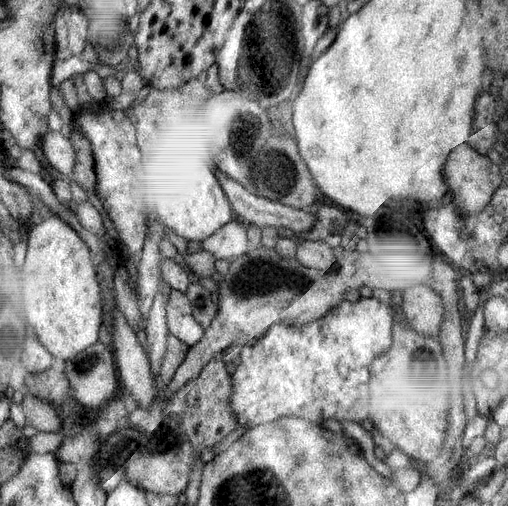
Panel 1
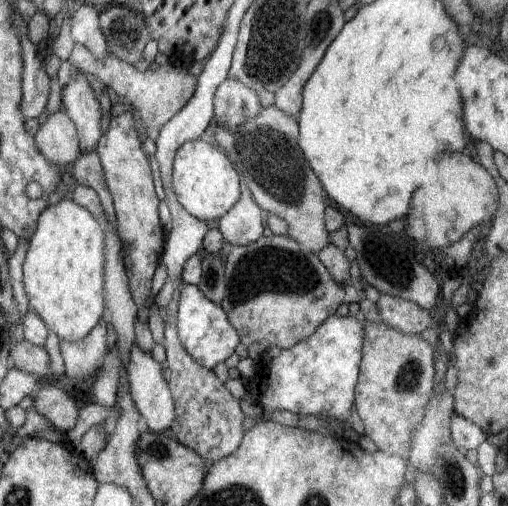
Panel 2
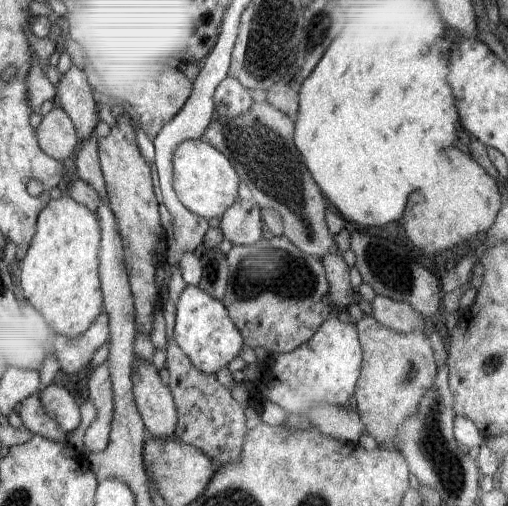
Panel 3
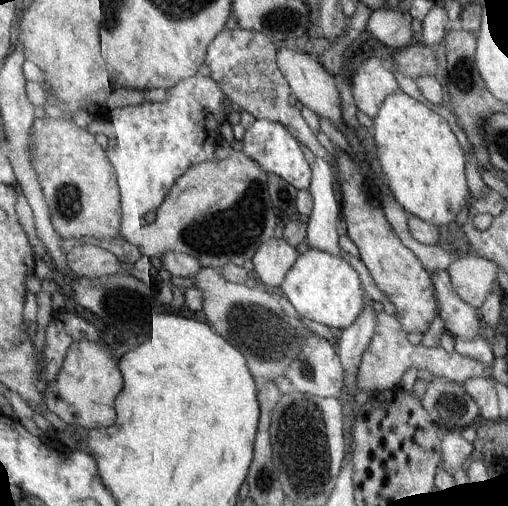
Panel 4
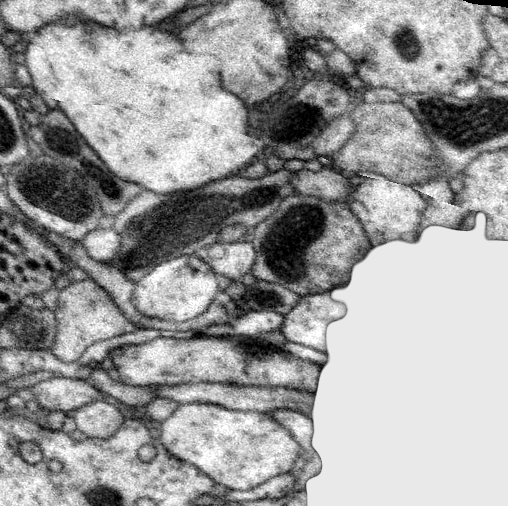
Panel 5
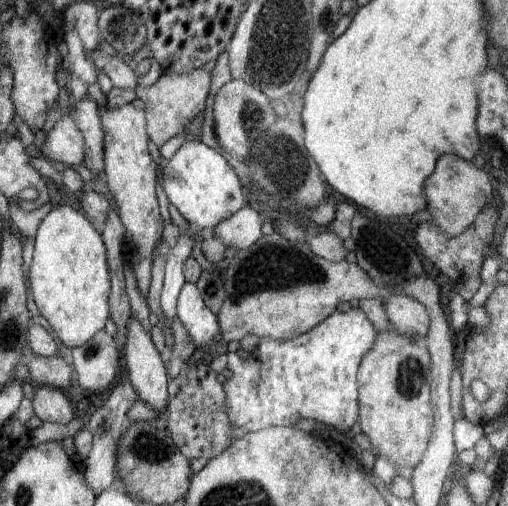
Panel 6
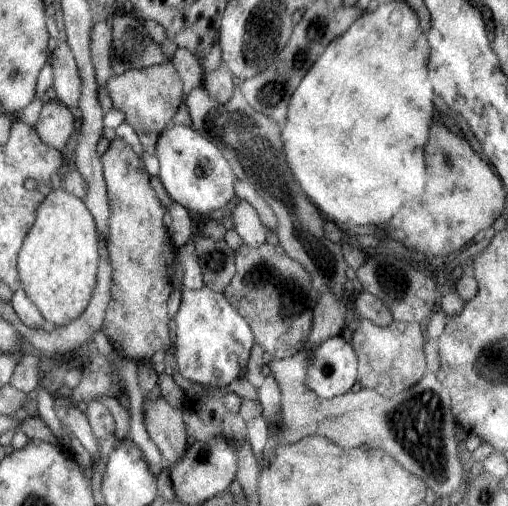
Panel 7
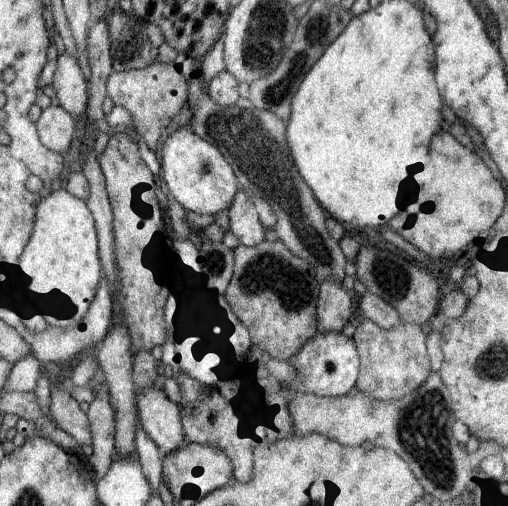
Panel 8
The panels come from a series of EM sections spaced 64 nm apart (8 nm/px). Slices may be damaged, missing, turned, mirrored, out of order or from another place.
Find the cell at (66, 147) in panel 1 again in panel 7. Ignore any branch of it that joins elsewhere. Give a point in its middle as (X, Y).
(54, 125)

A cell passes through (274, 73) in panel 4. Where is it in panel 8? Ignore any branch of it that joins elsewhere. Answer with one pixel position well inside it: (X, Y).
(207, 419)

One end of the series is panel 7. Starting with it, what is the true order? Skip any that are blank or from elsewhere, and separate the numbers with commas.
7, 8, 5, 3, 2, 4, 6, 1

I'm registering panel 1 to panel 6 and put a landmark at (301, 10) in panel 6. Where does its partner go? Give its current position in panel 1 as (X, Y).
(289, 20)

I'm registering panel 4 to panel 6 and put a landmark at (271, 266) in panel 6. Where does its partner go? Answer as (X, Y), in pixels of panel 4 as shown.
(232, 232)

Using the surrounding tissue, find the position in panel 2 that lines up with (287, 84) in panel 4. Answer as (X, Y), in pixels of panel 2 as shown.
(170, 387)

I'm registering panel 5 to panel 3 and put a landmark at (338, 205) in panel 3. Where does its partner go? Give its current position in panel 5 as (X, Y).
(237, 162)

